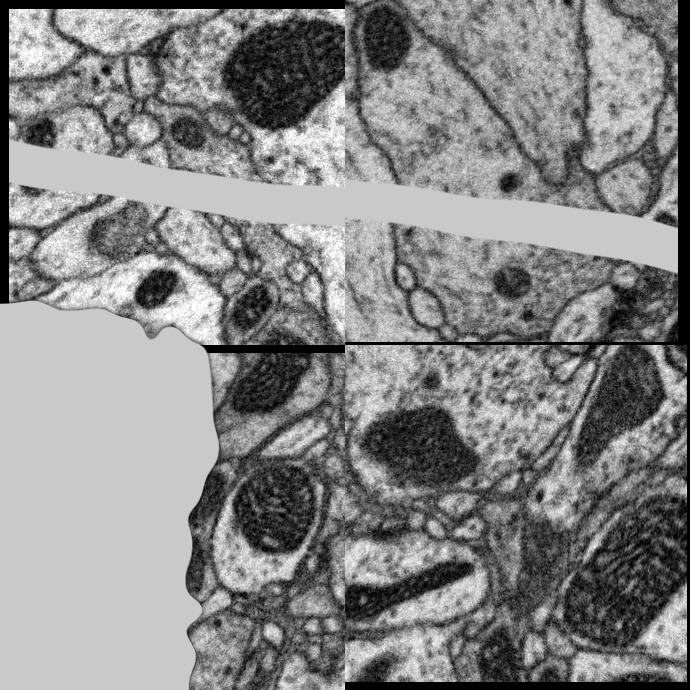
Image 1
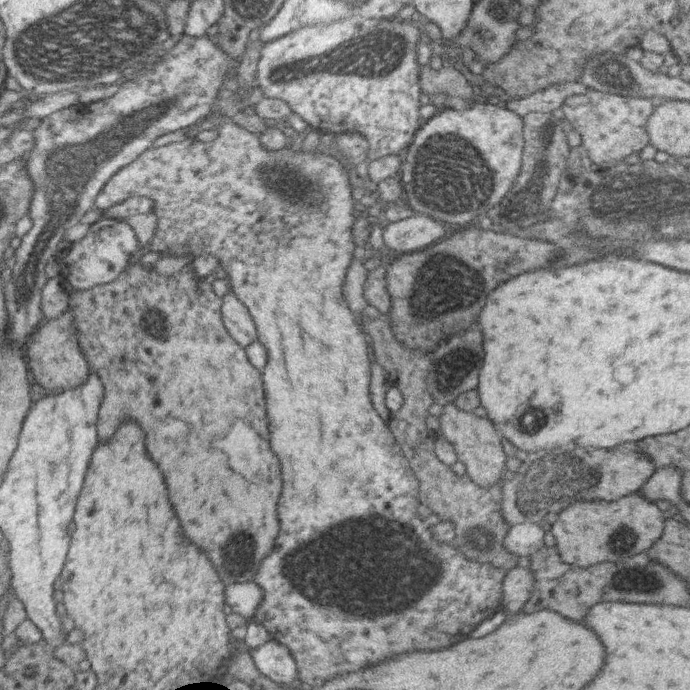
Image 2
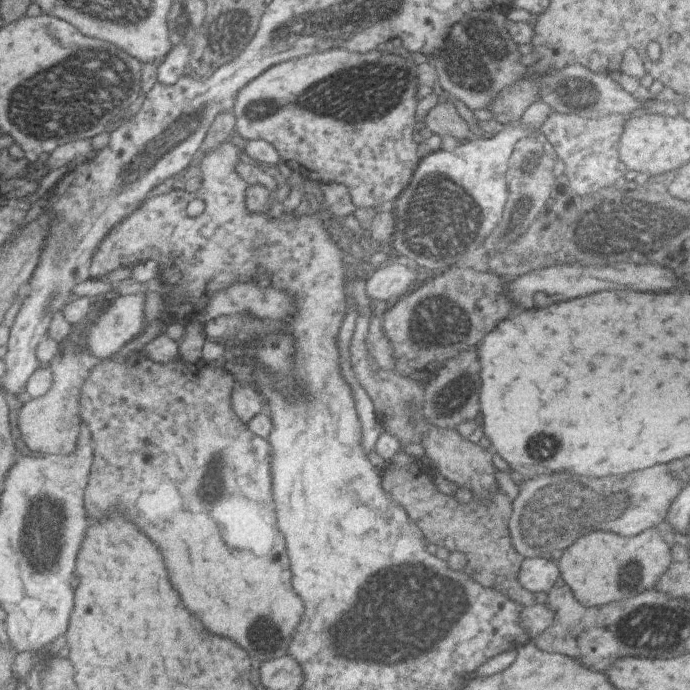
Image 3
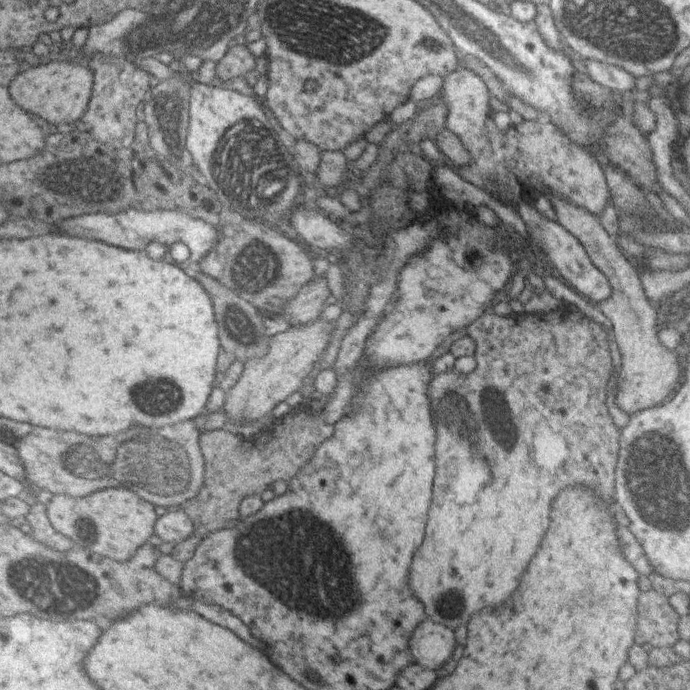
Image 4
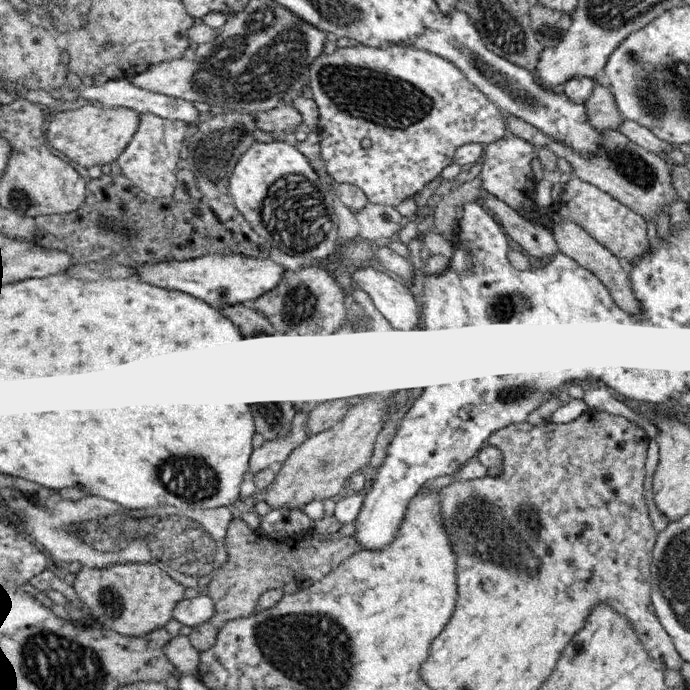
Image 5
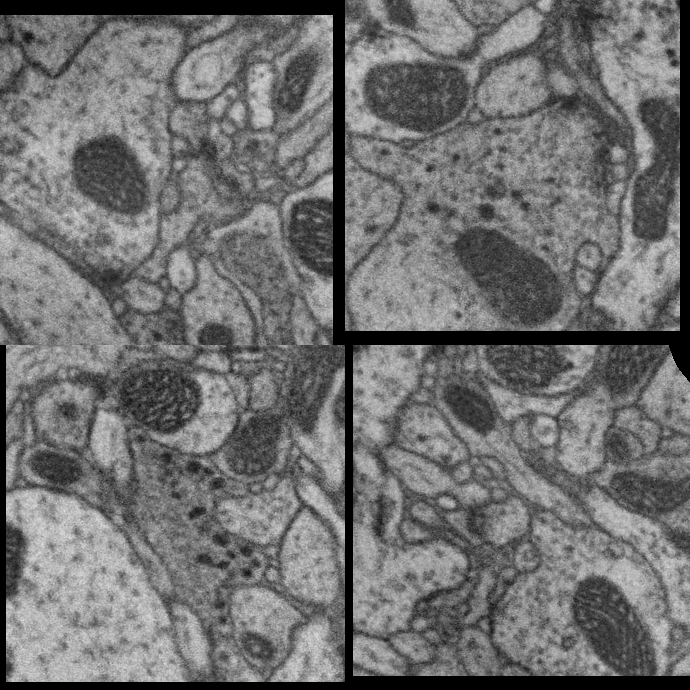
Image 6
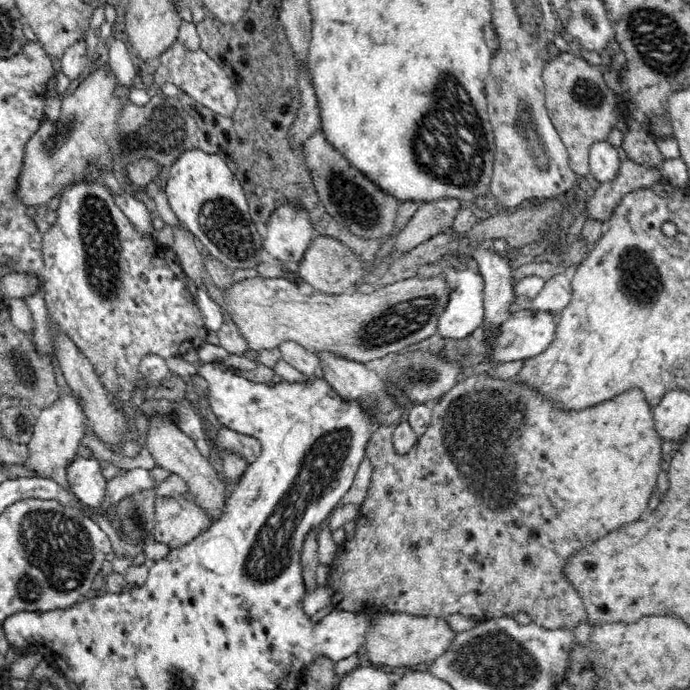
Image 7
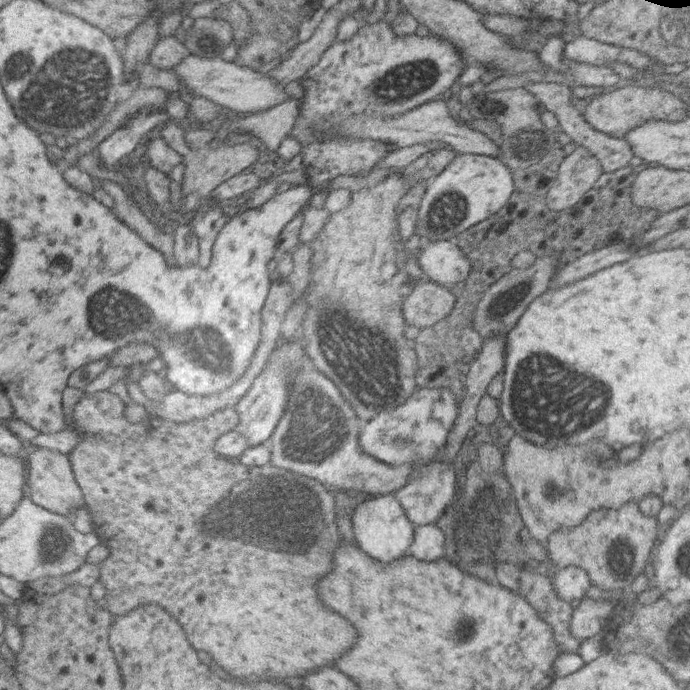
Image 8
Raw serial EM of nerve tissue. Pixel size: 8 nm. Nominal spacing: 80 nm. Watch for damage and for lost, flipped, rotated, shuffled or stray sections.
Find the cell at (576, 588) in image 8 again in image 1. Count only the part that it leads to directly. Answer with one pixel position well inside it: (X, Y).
(142, 129)

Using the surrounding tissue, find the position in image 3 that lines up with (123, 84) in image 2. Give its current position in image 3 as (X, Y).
(112, 136)

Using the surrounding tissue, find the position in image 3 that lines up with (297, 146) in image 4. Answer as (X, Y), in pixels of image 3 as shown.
(393, 205)

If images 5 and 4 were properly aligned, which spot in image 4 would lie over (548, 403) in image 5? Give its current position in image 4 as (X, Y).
(516, 302)

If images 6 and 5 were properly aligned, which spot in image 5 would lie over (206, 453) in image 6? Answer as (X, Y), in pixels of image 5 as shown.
(229, 188)

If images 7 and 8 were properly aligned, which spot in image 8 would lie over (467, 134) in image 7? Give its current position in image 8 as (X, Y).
(552, 423)

